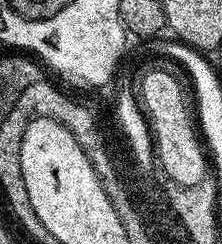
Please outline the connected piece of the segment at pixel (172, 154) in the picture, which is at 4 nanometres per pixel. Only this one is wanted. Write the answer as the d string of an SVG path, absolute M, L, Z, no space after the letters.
M152 69L141 79L138 97L142 102L143 112L150 122L154 152L160 165L166 167L168 173L178 181L197 185L198 182L205 180L206 149L198 136L198 129L194 124L194 113L190 108L189 98L188 101L184 98L184 89L180 86L179 79L164 69Z

